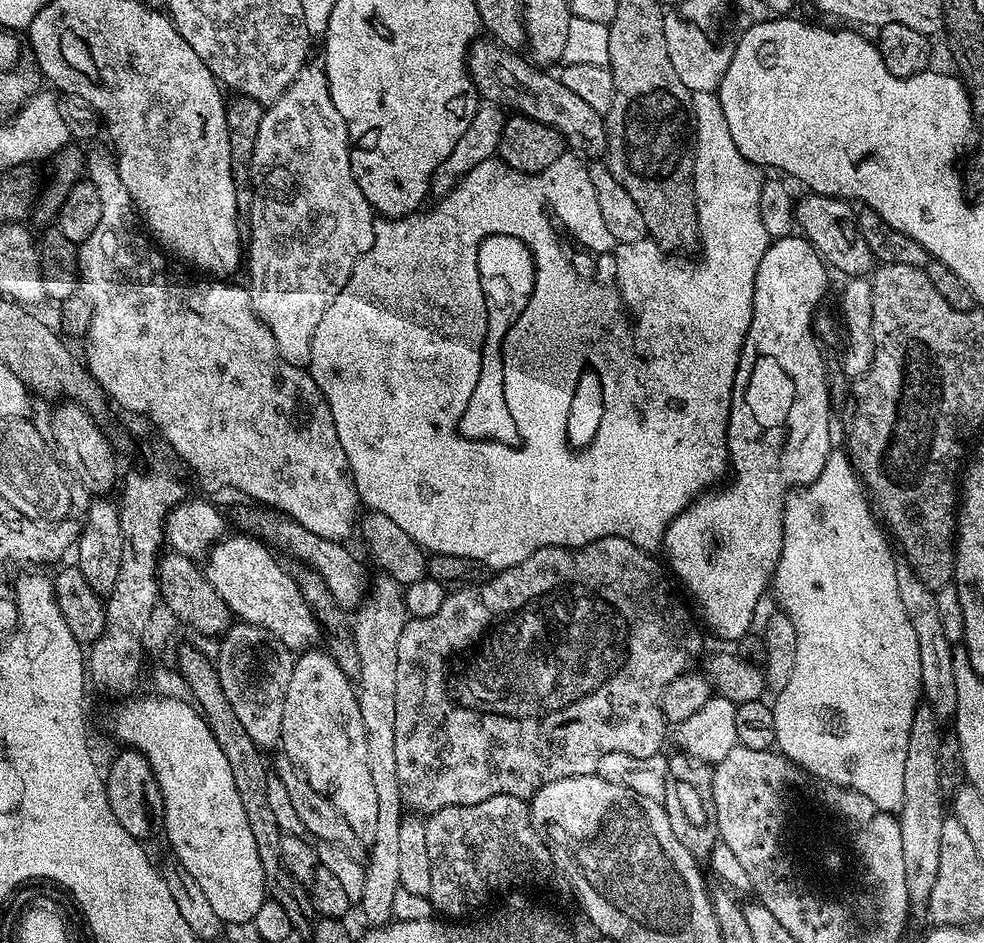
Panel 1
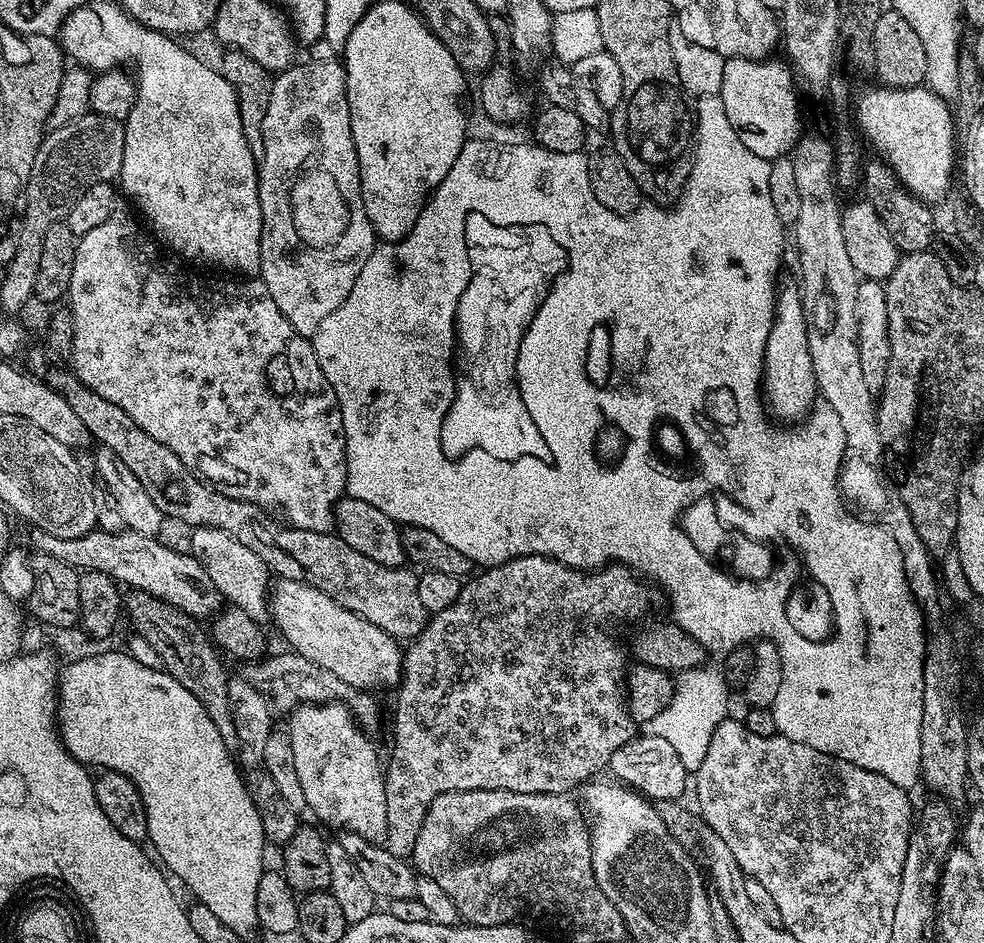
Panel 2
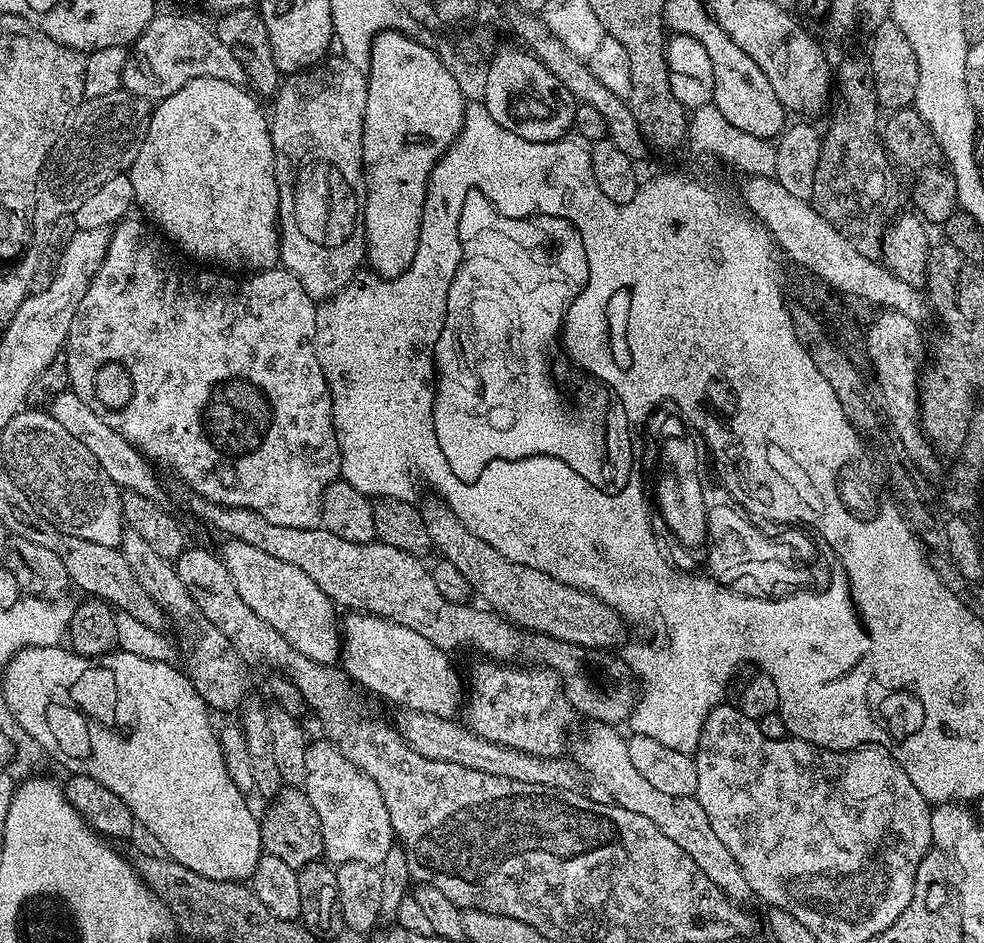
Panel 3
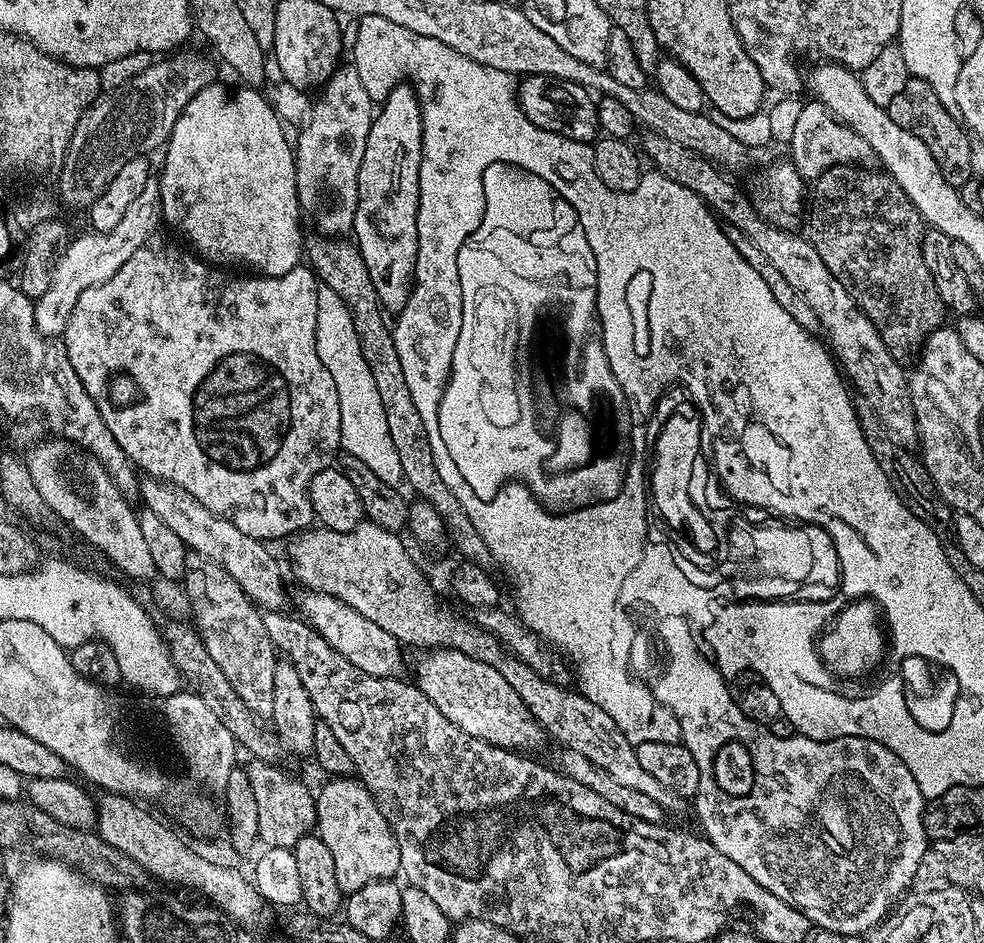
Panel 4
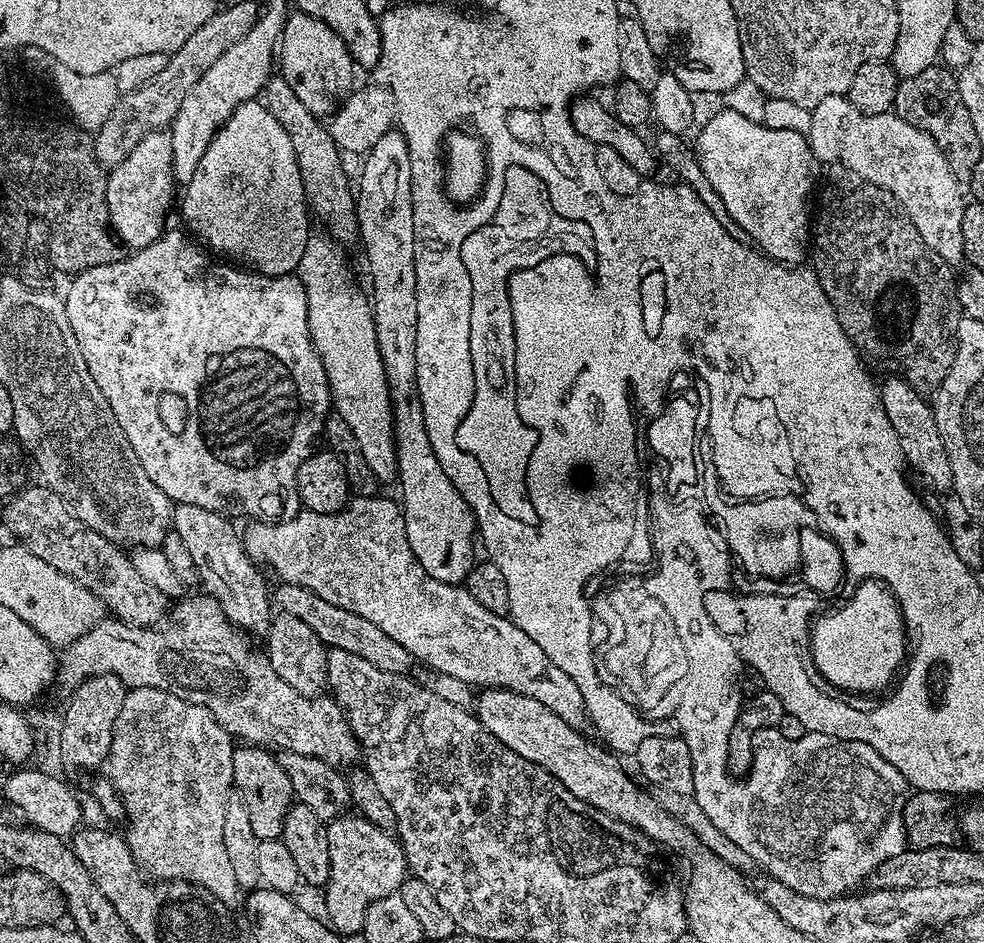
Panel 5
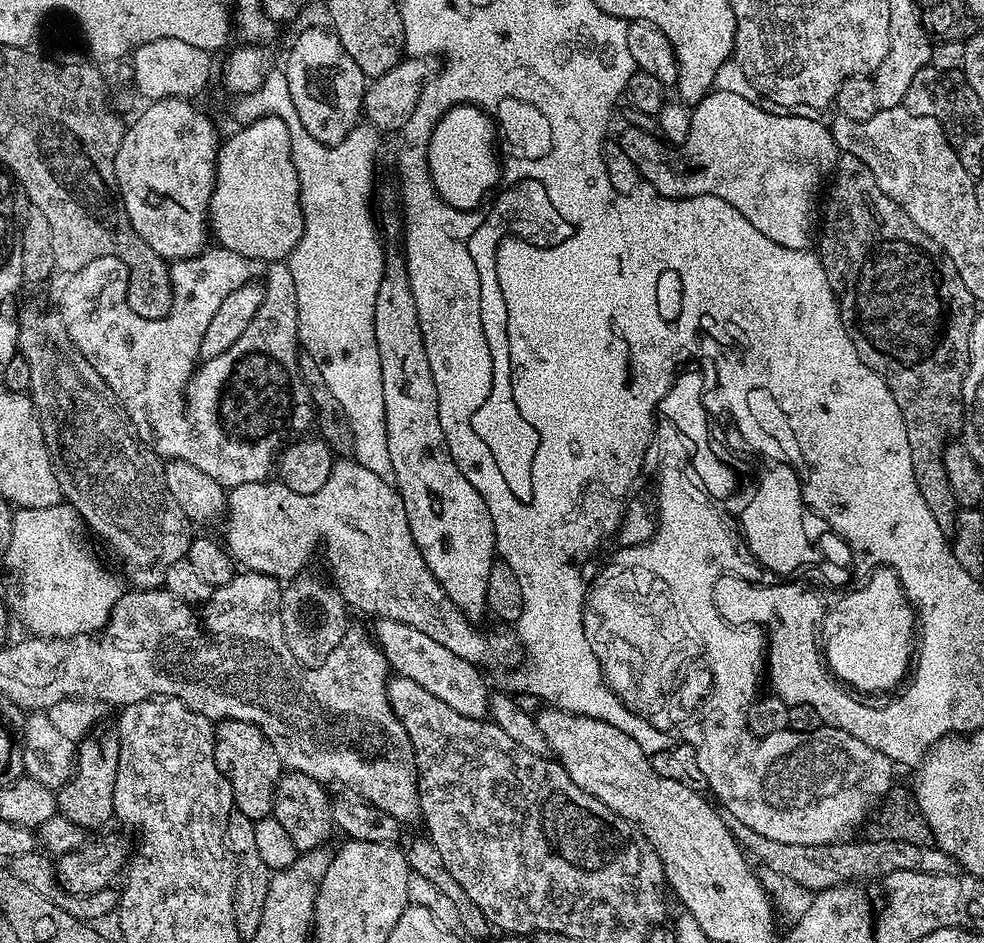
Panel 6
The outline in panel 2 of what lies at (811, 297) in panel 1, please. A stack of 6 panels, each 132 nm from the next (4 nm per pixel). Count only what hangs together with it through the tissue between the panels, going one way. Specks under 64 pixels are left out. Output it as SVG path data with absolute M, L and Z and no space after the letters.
M795 283L779 289L776 297L776 317L770 330L770 338L764 351L764 375L762 392L766 397L766 408L777 421L803 421L818 400L816 375L810 358L810 346L806 334L804 307L800 301L800 290Z

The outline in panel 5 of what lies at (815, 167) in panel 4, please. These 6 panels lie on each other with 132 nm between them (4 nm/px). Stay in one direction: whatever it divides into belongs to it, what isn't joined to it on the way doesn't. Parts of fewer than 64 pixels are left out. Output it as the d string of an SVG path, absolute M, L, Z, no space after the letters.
M847 95L831 96L822 98L818 106L811 109L812 121L810 130L806 135L813 155L821 165L841 164L849 168L852 176L863 176L874 186L889 192L899 202L904 213L914 222L918 234L922 234L922 242L934 250L934 254L942 257L947 264L956 266L966 256L966 245L964 243L964 206L966 196L960 193L961 181L952 173L946 158L940 150L934 138L918 126L910 126L895 111L886 114L874 114L867 116L858 110L848 101Z

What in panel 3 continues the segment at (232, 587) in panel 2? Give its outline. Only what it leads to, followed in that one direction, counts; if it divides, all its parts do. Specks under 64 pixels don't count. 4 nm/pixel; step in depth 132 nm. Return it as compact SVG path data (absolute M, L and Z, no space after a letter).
M231 538L223 542L225 543L224 552L222 551L224 565L234 582L234 588L238 590L238 594L242 594L246 606L250 606L250 610L254 610L254 614L258 614L262 622L274 626L274 630L278 630L278 634L282 634L299 653L319 664L335 665L342 654L342 634L338 629L338 616L336 620L338 608L329 596L322 594L318 582L314 582L314 578L309 578L304 571L298 570L298 566L290 566L290 562L281 562L263 550L258 550L258 546L246 546L246 542Z

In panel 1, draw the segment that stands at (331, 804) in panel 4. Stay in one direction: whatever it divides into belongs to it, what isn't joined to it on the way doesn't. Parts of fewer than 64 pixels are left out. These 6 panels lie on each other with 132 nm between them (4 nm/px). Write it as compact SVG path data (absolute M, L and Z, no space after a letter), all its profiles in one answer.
M305 650L295 657L292 665L292 673L290 674L290 686L286 690L286 706L282 706L282 734L280 735L280 744L282 745L283 755L290 757L300 768L300 771L306 774L306 778L310 782L310 786L314 786L314 790L318 790L318 794L322 794L329 802L338 810L338 814L342 814L342 818L346 818L346 822L350 822L350 830L354 830L354 834L360 839L360 843L365 846L371 846L374 842L374 833L376 833L378 819L378 798L374 791L374 782L370 778L370 766L366 759L366 730L362 726L362 710L360 709L360 701L358 699L357 689L354 687L353 681L340 669L336 657L331 651L316 652L317 650Z

